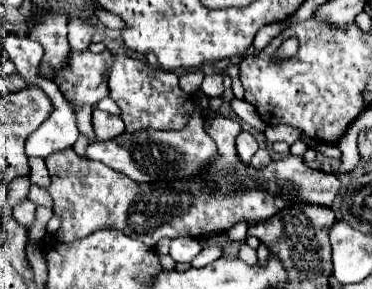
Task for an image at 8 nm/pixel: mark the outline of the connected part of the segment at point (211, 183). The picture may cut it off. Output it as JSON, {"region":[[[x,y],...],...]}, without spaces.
{"region":[[[211,113],[205,119],[205,129],[217,143],[219,157],[209,165],[205,179],[197,181],[159,181],[139,185],[99,161],[79,159],[73,149],[55,153],[55,157],[47,161],[51,173],[47,190],[53,200],[53,213],[63,219],[57,240],[73,243],[97,229],[117,229],[131,239],[143,241],[147,247],[155,247],[163,237],[201,239],[211,231],[227,231],[241,219],[249,223],[265,221],[291,203],[333,205],[341,189],[341,181],[335,175],[325,175],[319,169],[307,167],[301,157],[285,157],[255,171],[251,165],[245,165],[235,151],[235,137],[241,131],[237,121]]]}

